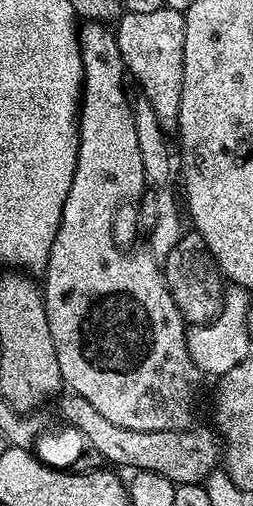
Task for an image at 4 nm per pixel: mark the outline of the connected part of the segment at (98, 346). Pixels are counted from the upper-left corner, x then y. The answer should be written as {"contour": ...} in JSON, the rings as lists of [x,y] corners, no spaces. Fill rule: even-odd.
{"contour":[[[88,21],[79,28],[78,34],[80,36],[80,56],[84,66],[84,90],[80,96],[80,113],[78,116],[80,144],[78,145],[74,177],[70,181],[70,193],[66,193],[66,205],[62,205],[62,221],[58,225],[54,245],[50,249],[48,266],[42,272],[46,317],[50,321],[50,337],[54,337],[54,349],[58,353],[58,369],[62,373],[67,390],[81,395],[86,401],[90,401],[90,405],[103,417],[106,417],[107,422],[113,422],[114,425],[121,426],[123,429],[138,430],[142,433],[186,431],[193,426],[192,414],[196,411],[196,394],[200,391],[202,372],[191,359],[184,315],[178,309],[178,305],[170,293],[168,282],[164,279],[164,272],[157,257],[147,250],[144,250],[145,252],[134,251],[135,249],[124,250],[112,236],[112,222],[114,221],[115,211],[124,204],[135,204],[137,202],[136,198],[143,193],[144,189],[146,190],[133,104],[130,102],[130,96],[128,97],[127,93],[124,92],[124,79],[126,80],[124,58],[118,49],[115,30],[109,24]]]}

